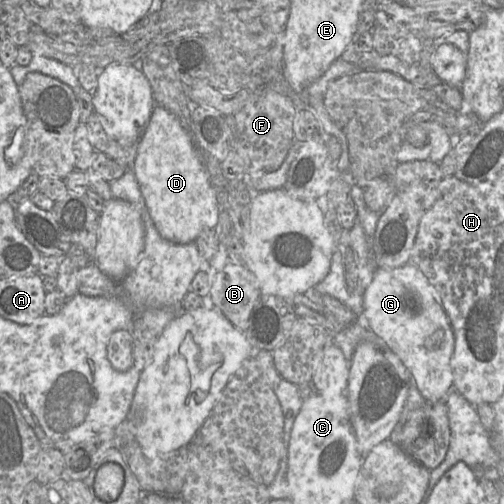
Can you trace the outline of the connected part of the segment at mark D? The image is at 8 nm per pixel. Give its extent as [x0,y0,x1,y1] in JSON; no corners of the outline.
[131,105,218,244]

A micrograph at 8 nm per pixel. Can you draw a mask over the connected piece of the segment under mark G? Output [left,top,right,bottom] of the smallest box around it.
[363,263,455,402]

